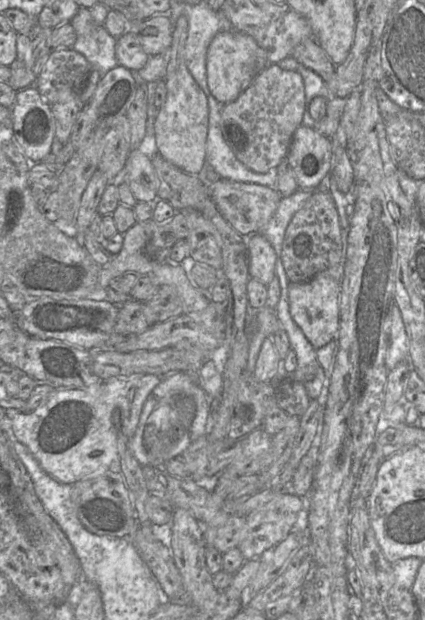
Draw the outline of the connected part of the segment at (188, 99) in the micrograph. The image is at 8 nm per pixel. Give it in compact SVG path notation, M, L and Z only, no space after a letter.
M180 16L174 22L172 44L168 49L168 64L164 78L167 94L154 122L155 142L165 160L192 175L201 175L207 167L206 139L208 133L208 101L203 90L189 72L184 59L188 20Z

